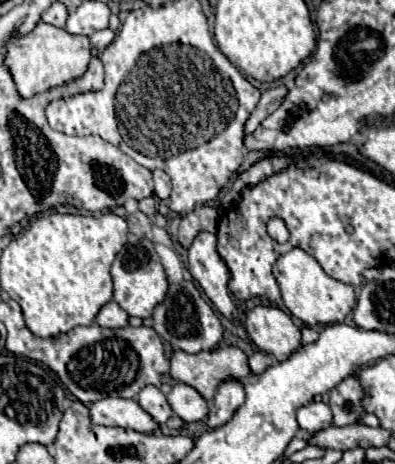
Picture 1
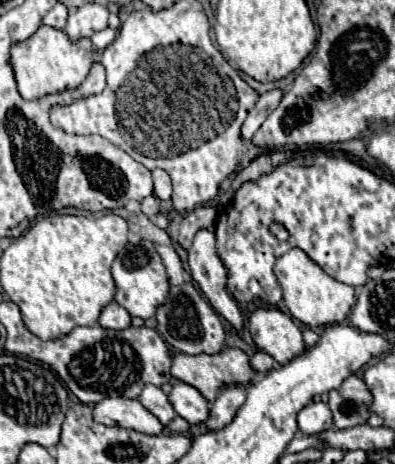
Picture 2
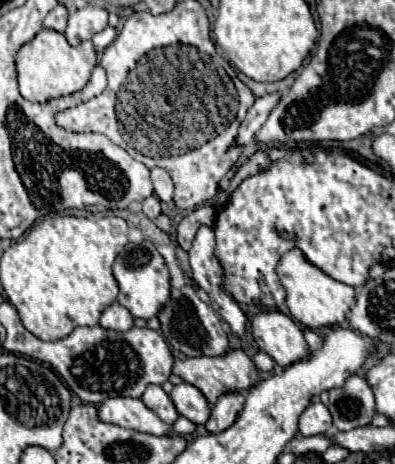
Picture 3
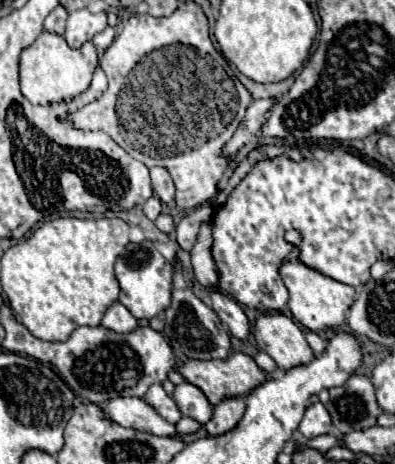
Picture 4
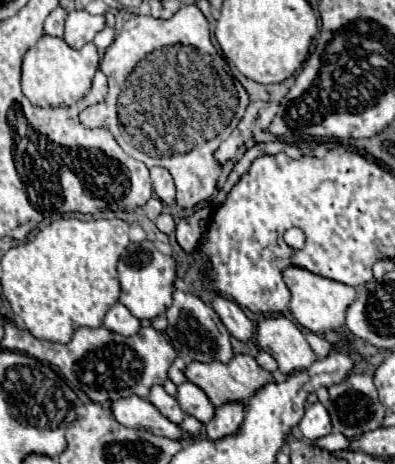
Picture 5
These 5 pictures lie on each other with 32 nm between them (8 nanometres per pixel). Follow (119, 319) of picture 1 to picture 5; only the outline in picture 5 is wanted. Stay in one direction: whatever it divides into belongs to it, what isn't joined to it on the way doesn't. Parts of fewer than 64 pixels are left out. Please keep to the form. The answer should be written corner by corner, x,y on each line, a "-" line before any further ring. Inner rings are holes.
116,302
106,312
104,326
116,334
122,334
122,336
134,336
136,332
140,332
140,320
136,316
132,316
130,310
126,306
122,306
120,302

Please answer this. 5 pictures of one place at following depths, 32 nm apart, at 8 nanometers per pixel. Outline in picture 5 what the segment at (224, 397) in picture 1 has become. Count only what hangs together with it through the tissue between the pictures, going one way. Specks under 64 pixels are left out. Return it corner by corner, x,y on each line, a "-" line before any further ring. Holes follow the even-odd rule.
224,404
216,408
216,416
206,424
208,440
220,440
220,436
232,436
240,430
240,420
244,420
242,404

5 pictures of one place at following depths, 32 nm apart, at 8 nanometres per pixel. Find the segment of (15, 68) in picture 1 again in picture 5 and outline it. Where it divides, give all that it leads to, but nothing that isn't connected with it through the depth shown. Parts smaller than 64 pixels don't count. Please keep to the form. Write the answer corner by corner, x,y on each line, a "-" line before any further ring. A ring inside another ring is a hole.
42,36
34,48
24,54
22,62
22,92
34,106
72,106
92,88
92,78
100,66
100,56
94,44
82,50
70,48
62,38

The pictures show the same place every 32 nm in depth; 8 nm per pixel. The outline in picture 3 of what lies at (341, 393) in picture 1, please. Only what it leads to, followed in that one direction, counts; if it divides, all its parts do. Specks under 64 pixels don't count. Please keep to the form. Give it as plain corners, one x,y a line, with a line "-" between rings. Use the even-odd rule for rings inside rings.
352,374
344,386
330,390
328,410
340,432
368,426
378,414
372,386
360,374

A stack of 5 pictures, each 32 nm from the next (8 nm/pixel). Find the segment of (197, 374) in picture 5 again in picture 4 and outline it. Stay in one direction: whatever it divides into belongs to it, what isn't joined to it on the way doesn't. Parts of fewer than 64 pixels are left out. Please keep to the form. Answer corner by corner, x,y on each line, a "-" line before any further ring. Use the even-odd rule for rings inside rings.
232,352
228,360
188,360
186,364
182,364
180,374
194,386
198,386
206,398
210,400
212,406
220,404
220,400
226,400
228,396
248,396
248,392
252,392
252,388
256,388
256,384
262,384
264,380
268,380
266,372
254,362
254,358
242,354
242,352

